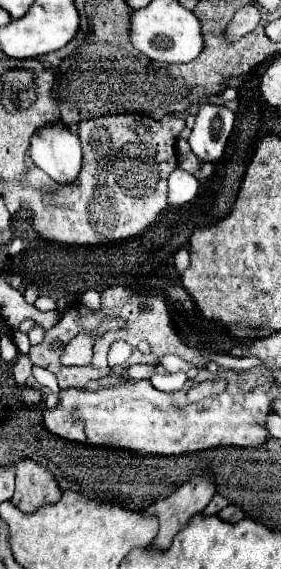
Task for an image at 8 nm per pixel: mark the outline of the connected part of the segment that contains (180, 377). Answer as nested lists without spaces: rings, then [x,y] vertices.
[[[153,372],[149,382],[161,390],[161,392],[177,392],[183,388],[187,376],[183,372],[175,372],[175,374],[169,374],[169,372]]]

